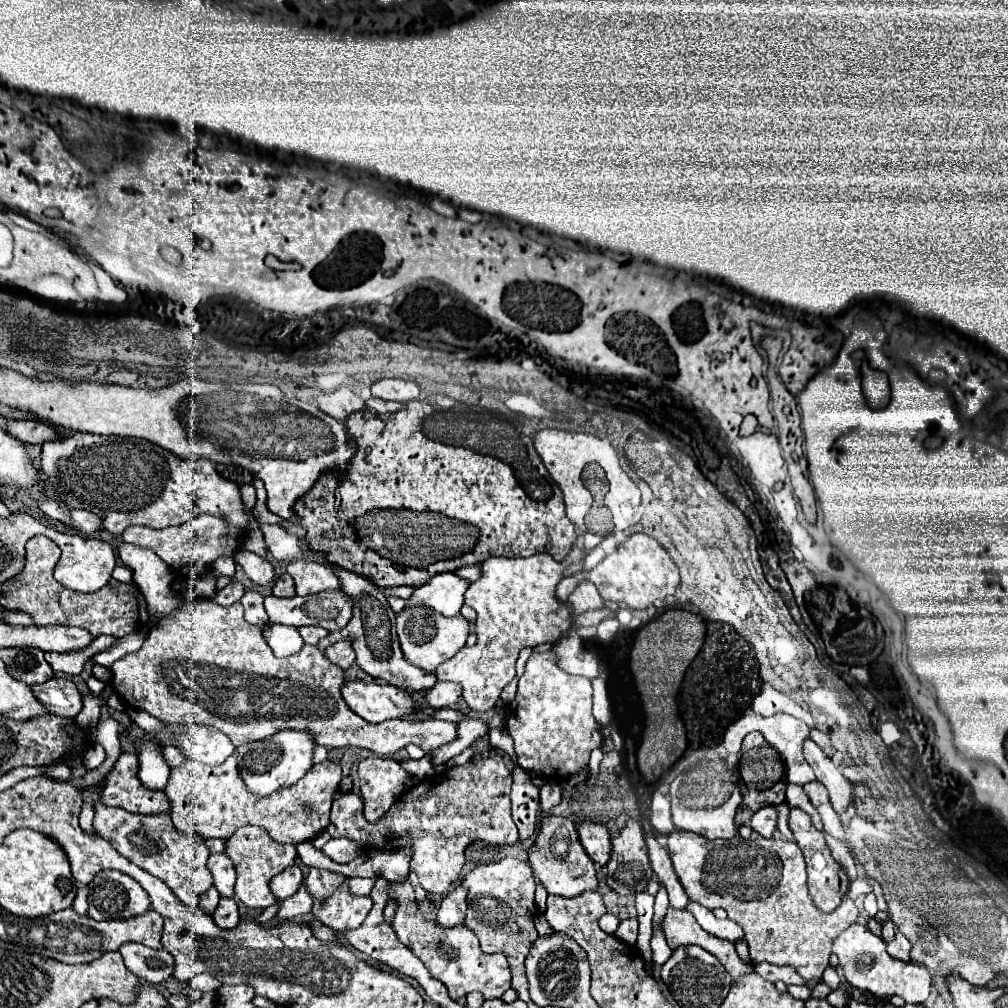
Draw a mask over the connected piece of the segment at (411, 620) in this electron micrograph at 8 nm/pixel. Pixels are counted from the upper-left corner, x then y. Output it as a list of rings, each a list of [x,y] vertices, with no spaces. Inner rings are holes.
[[[405,608],[397,616],[397,636],[403,650],[403,656],[413,666],[421,668],[423,672],[435,672],[439,664],[455,656],[469,636],[469,622],[459,614],[453,618],[435,616],[435,612],[427,612],[427,608]]]

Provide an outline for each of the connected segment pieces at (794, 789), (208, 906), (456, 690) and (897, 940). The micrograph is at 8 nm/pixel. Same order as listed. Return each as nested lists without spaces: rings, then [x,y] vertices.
[[[787,782],[787,804],[793,806],[793,808],[801,808],[801,810],[807,810],[807,814],[811,816],[813,820],[813,826],[821,830],[821,820],[819,820],[819,814],[815,812],[815,808],[809,804],[809,798],[807,794],[803,792],[801,786],[795,786],[791,782]]]
[[[211,886],[211,888],[201,896],[201,910],[211,914],[211,912],[217,908],[217,904],[219,904],[219,892]]]
[[[435,682],[433,688],[423,690],[423,700],[429,708],[453,706],[459,698],[461,698],[461,688],[459,684],[451,684],[451,682]]]
[[[897,932],[891,942],[887,942],[887,950],[889,950],[891,956],[895,956],[895,958],[909,960],[909,940],[907,940],[901,932]]]

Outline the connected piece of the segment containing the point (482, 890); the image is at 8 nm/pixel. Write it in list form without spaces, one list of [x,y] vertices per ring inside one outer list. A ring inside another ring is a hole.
[[[503,858],[499,862],[491,864],[479,864],[475,866],[463,880],[463,888],[467,888],[467,918],[465,926],[473,930],[481,942],[483,952],[503,952],[509,960],[509,968],[513,974],[511,988],[517,990],[519,1000],[529,1002],[529,990],[527,990],[527,978],[525,978],[525,966],[523,960],[529,952],[529,946],[539,936],[533,926],[535,916],[535,884],[531,866],[527,862],[521,862],[517,858]]]

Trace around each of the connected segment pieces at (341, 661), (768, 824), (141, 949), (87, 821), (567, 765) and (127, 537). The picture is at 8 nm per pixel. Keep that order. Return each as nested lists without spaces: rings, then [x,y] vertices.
[[[341,640],[333,646],[329,646],[327,650],[323,650],[323,654],[327,656],[327,660],[331,660],[333,664],[337,664],[343,670],[347,670],[355,662],[355,652],[351,648],[351,642],[347,642],[347,640]]]
[[[763,806],[751,818],[751,828],[757,834],[765,836],[765,838],[771,838],[773,830],[775,830],[775,824],[777,824],[777,810],[775,810],[775,806]]]
[[[127,942],[119,948],[125,966],[143,982],[161,984],[173,976],[173,956],[167,950],[151,950],[137,942]]]
[[[85,788],[83,790],[83,796],[85,796],[85,804],[83,804],[83,810],[81,810],[81,816],[79,816],[79,826],[83,828],[83,832],[87,830],[93,830],[93,798],[89,794],[91,788]]]
[[[551,652],[531,654],[531,658],[527,660],[527,666],[525,666],[525,674],[519,678],[517,696],[507,706],[509,714],[505,720],[505,728],[511,734],[511,738],[515,740],[515,754],[517,754],[519,766],[525,770],[543,772],[547,778],[553,778],[553,780],[575,776],[575,774],[583,772],[583,768],[589,762],[591,750],[595,750],[603,744],[601,728],[591,712],[591,696],[593,696],[593,688],[591,688],[589,678],[563,672],[555,664],[555,656]]]
[[[199,516],[189,520],[181,526],[171,526],[165,530],[151,530],[145,526],[129,526],[123,532],[123,542],[137,544],[141,548],[151,548],[163,562],[167,562],[177,572],[197,571],[197,575],[205,573],[207,568],[219,558],[219,556],[233,556],[233,552],[239,548],[239,532],[233,526],[223,524],[217,516]]]

